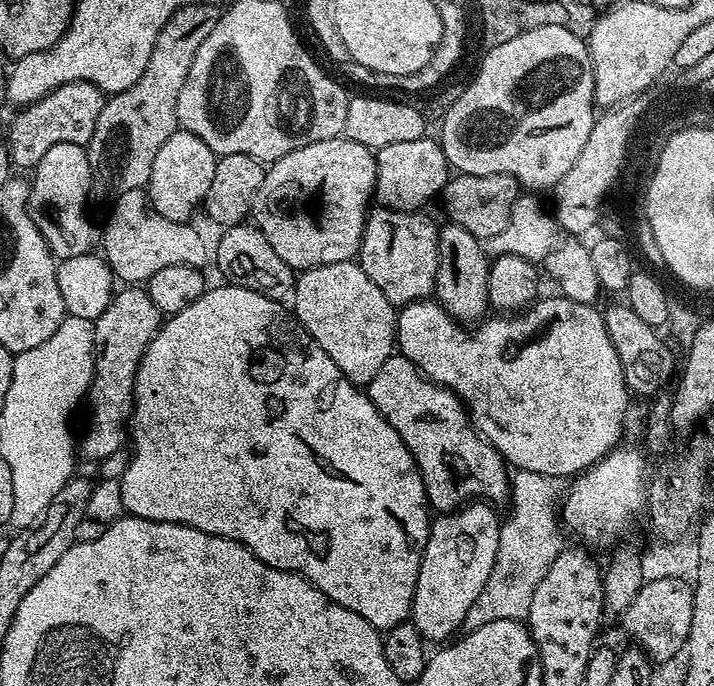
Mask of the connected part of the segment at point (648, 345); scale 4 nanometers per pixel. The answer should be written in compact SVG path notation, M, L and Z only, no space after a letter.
M626 302L620 304L603 305L602 315L606 322L606 334L610 334L610 342L614 346L614 354L618 354L618 362L622 366L624 385L629 393L646 398L652 398L665 387L664 384L677 371L678 362L672 358L666 341L660 337L661 333L652 328Z

